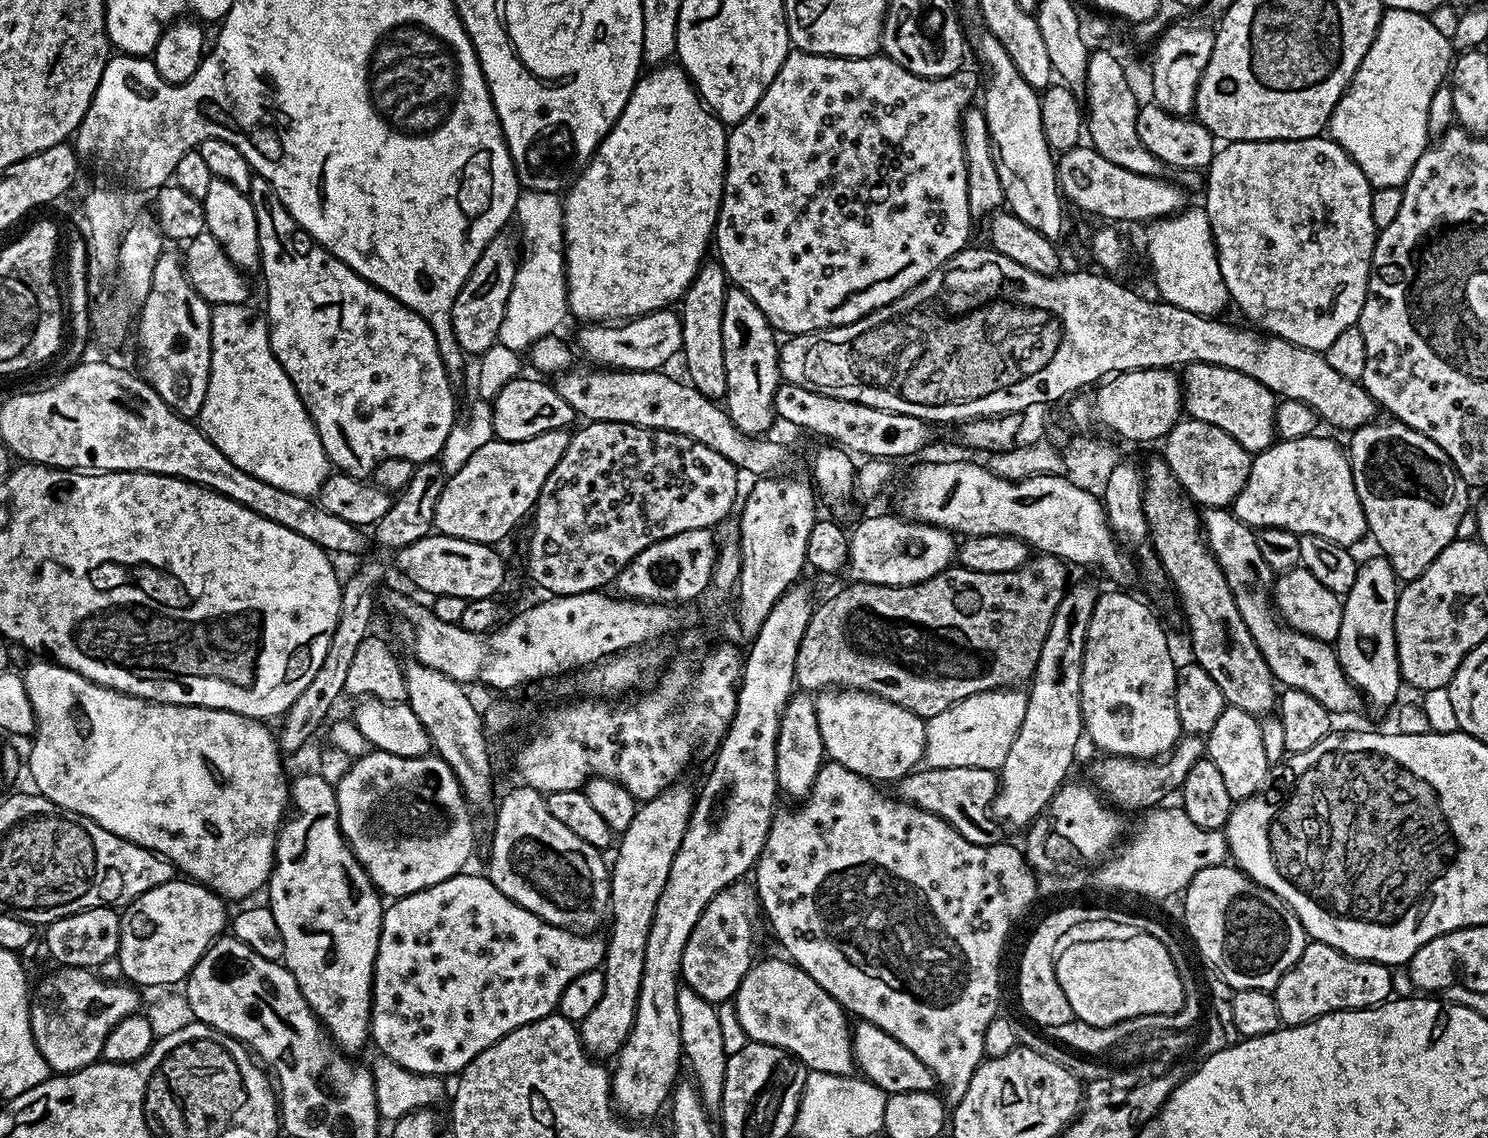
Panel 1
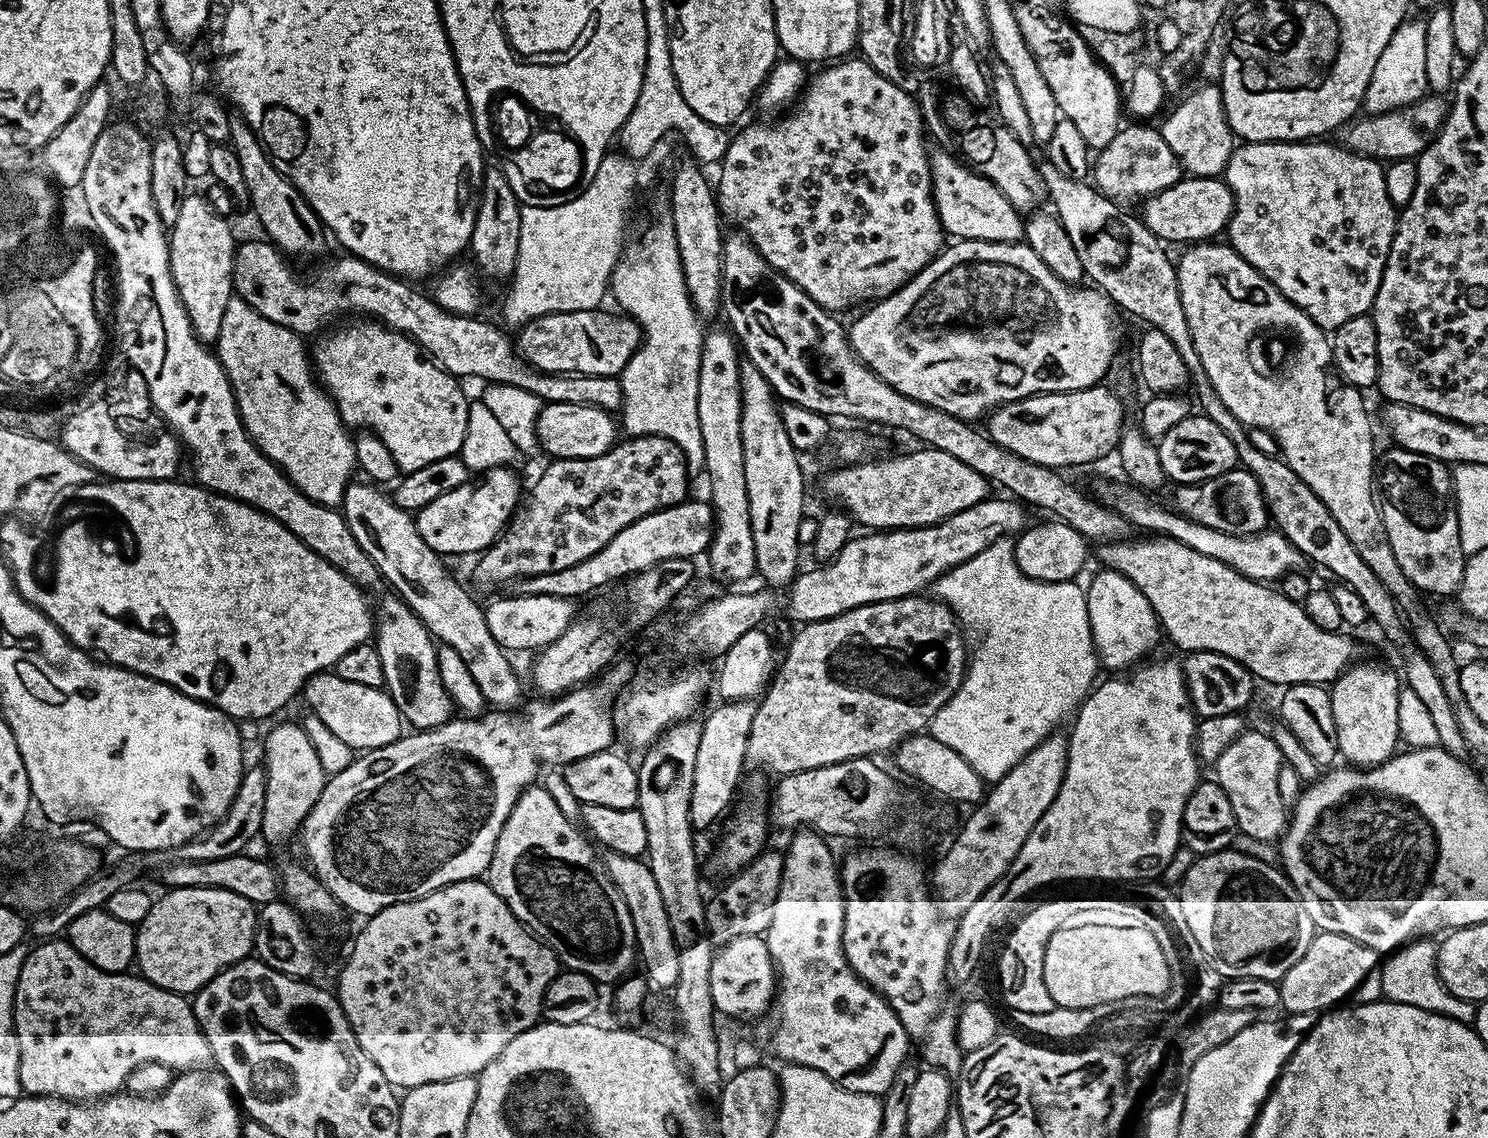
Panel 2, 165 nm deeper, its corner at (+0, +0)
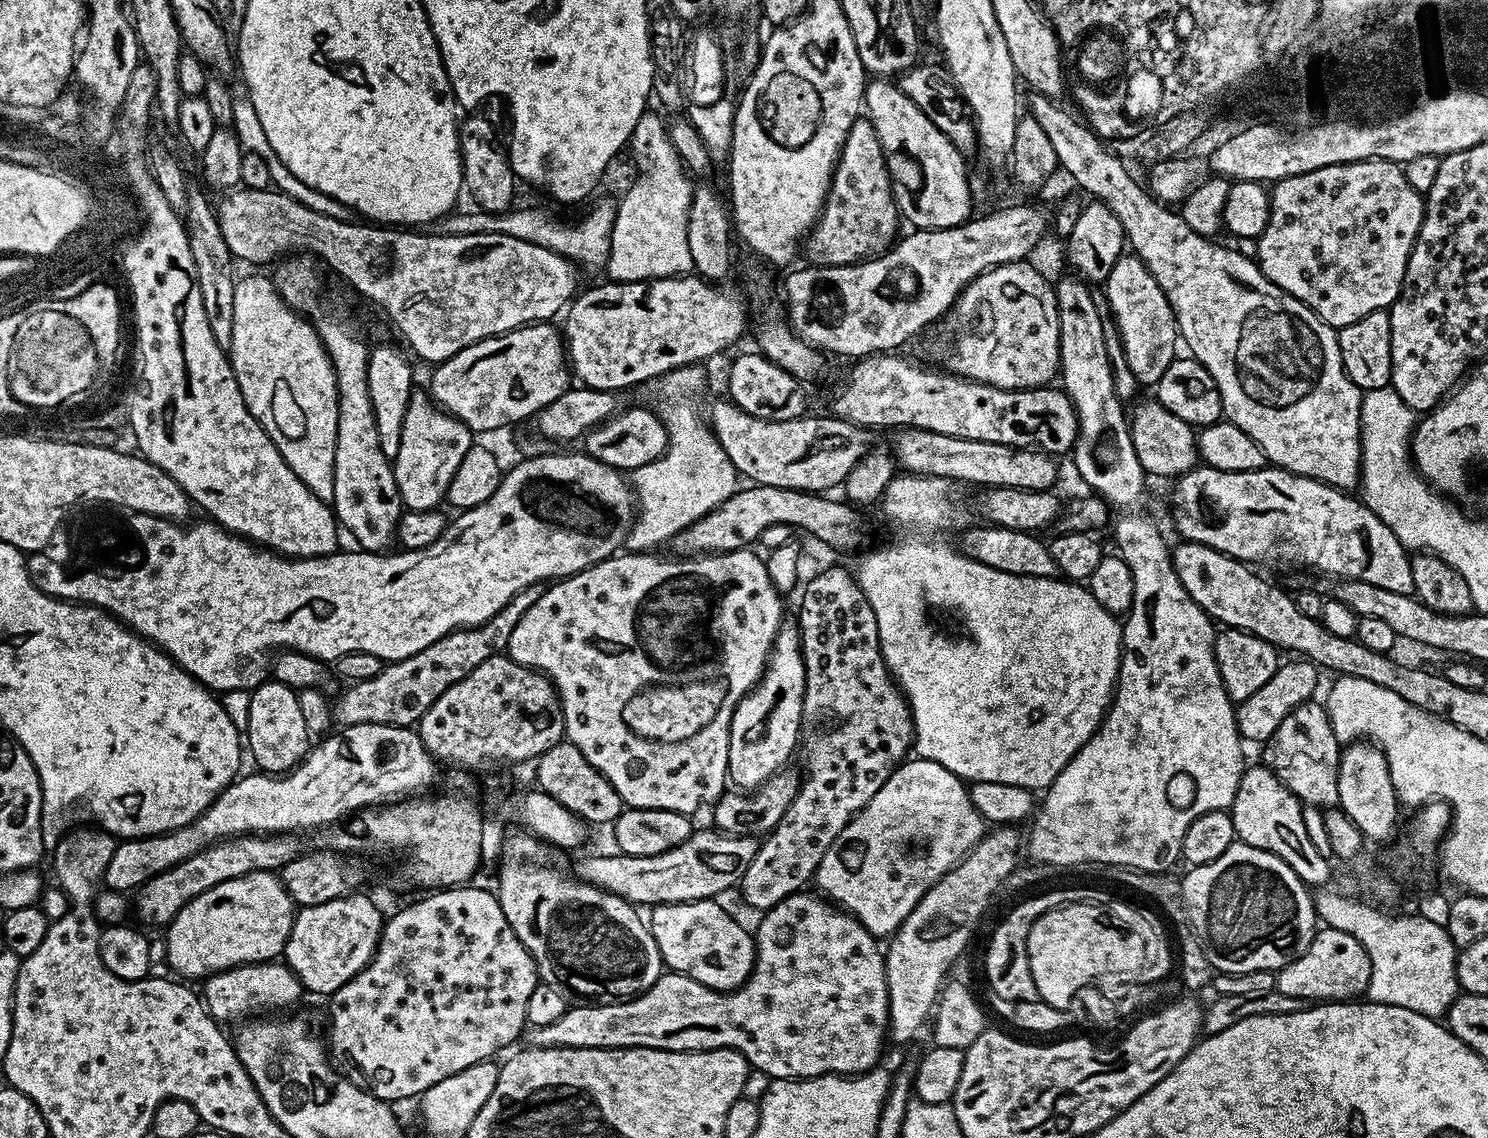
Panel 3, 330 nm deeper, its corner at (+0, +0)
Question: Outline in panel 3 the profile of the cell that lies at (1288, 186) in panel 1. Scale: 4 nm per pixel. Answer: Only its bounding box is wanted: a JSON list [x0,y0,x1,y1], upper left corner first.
[1254,160,1424,330]

